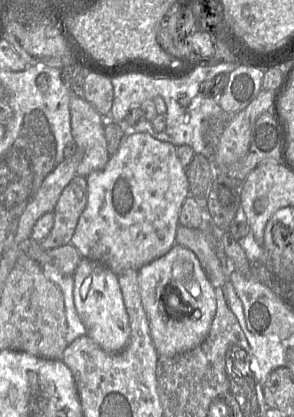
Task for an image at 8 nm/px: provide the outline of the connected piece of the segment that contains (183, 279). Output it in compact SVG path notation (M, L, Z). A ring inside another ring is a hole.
M175 244L165 255L138 270L140 295L159 357L173 357L207 338L216 313L215 288L193 251Z

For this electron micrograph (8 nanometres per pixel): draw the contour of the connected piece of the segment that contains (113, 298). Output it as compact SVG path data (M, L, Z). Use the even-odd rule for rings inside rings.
M83 258L73 278L74 302L87 334L108 353L120 352L129 342L131 326L118 275L101 263Z

